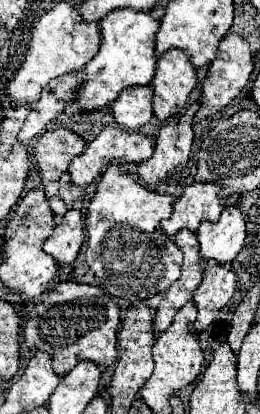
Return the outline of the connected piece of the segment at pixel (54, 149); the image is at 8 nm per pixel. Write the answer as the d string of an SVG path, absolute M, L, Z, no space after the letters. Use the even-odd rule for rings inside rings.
M72 129L48 131L36 143L34 155L38 161L38 171L42 173L44 187L56 183L64 171L68 171L70 161L82 153L86 141Z

